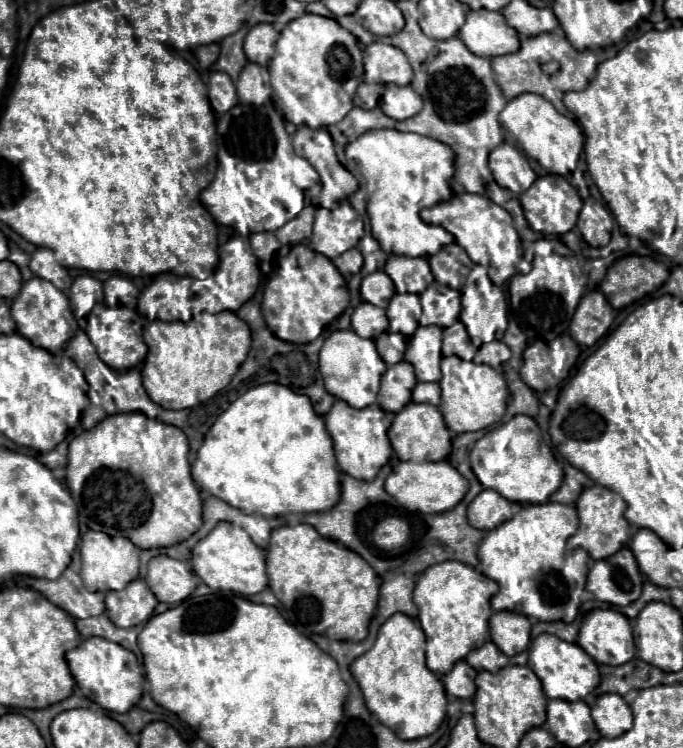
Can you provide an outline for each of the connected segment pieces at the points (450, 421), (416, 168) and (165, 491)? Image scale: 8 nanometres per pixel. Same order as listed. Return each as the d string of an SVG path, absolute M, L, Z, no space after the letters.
M457 356L443 358L441 372L443 372L443 378L439 382L441 384L439 412L443 414L443 420L447 422L447 428L453 434L483 430L503 418L507 406L507 396L509 396L503 374L493 370L491 366L465 362Z
M371 130L347 144L347 158L355 158L367 182L367 214L371 220L371 234L387 254L403 256L433 256L443 246L453 242L453 236L441 226L423 224L419 212L423 206L449 200L449 180L453 176L453 150L433 138L399 132L399 130Z
M141 412L113 414L69 444L67 488L87 516L103 526L105 534L125 536L143 550L173 546L187 540L201 526L201 496L191 478L187 454L187 436L179 428L151 420Z

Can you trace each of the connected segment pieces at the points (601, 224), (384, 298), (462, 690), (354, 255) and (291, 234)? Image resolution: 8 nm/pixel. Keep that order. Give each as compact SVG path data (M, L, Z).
M587 198L583 202L581 212L579 212L577 228L581 230L581 236L585 238L585 242L589 246L601 248L601 246L609 244L611 228L613 228L613 216L601 200Z
M373 272L361 282L361 298L373 306L387 308L387 302L393 298L395 286L385 272Z
M459 660L449 674L443 676L445 692L457 698L473 698L475 696L475 676L477 672L467 666L465 660Z
M357 248L347 250L347 254L341 254L339 258L335 258L333 264L337 266L337 270L343 276L353 276L353 274L359 274L359 270L363 266L363 256L361 256L361 252Z
M307 206L299 212L299 216L295 216L285 226L281 226L275 232L275 236L279 238L281 244L299 244L311 236L313 218L315 218L315 206Z

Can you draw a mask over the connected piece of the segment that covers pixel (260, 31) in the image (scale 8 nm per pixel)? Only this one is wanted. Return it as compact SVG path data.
M267 24L253 26L245 36L245 44L243 44L243 50L249 62L267 66L269 60L273 58L277 38L279 38L279 32L273 26L267 26Z

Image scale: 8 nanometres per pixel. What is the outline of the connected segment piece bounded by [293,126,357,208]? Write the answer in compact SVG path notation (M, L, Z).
M301 126L293 136L293 146L295 152L301 154L321 176L319 206L337 206L341 198L347 198L357 190L355 176L337 160L333 140L325 128L311 130L309 126Z

